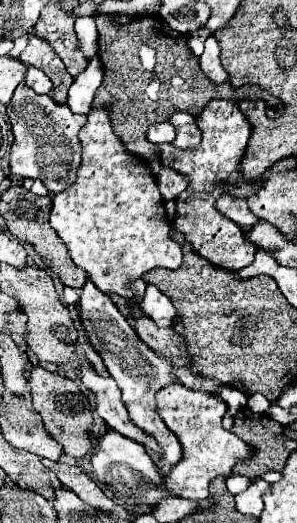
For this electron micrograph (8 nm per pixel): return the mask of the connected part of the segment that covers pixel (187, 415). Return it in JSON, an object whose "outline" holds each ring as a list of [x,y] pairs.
{"outline":[[[181,383],[167,385],[157,393],[157,411],[163,417],[165,425],[179,437],[183,445],[183,457],[179,465],[175,465],[165,475],[165,485],[175,497],[205,499],[211,479],[219,475],[229,477],[233,465],[251,455],[251,447],[247,443],[243,443],[239,437],[221,427],[221,419],[227,411],[227,405],[215,399],[211,393],[185,389]]]}

